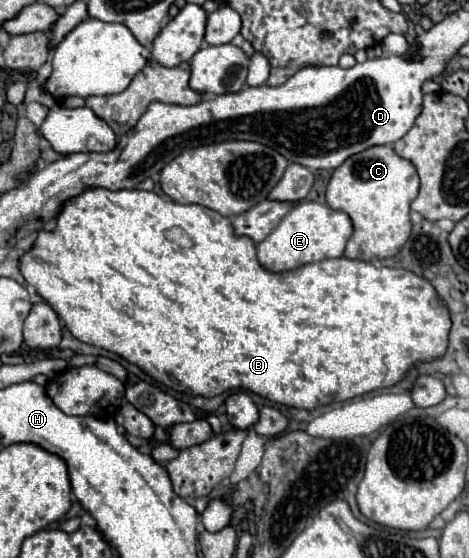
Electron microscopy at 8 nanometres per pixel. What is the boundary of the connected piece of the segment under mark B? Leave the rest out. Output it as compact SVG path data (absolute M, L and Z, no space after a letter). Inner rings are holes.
M90 189L72 201L68 201L58 217L58 227L54 231L40 231L34 247L20 259L20 271L28 285L52 305L52 309L64 319L70 333L94 347L102 347L126 359L128 363L140 367L158 383L186 393L190 397L216 397L226 391L254 391L260 397L266 397L274 403L296 407L296 409L316 409L318 405L348 401L376 389L392 387L400 383L406 373L416 367L420 361L440 359L448 349L448 335L452 329L452 319L448 315L446 303L436 295L436 289L428 279L408 271L408 269L390 269L374 267L366 261L352 261L346 257L324 259L318 263L302 265L288 273L268 273L256 259L256 247L248 237L236 237L230 225L230 219L220 213L200 207L200 205L180 205L158 197L154 191L108 191L108 189ZM180 227L180 245L168 239L168 231ZM430 299L438 299L438 305L430 305Z

